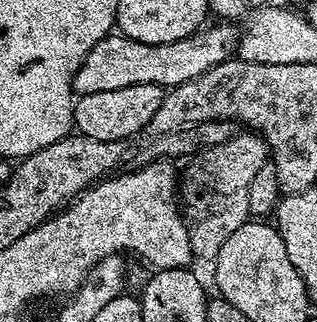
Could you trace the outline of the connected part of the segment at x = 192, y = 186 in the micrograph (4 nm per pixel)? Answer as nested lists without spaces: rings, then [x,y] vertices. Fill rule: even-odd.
[[[239,134],[220,146],[212,146],[208,151],[201,153],[189,161],[186,169],[180,172],[180,211],[186,221],[190,255],[195,261],[206,260],[213,262],[224,247],[224,242],[240,230],[251,219],[248,210],[248,190],[252,178],[268,163],[268,149],[266,141],[257,134]]]

